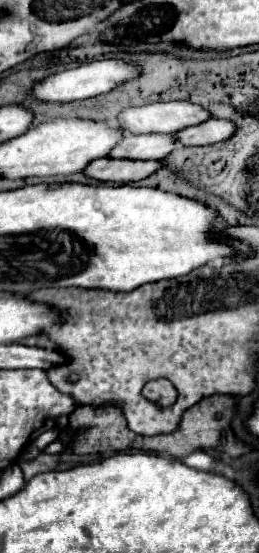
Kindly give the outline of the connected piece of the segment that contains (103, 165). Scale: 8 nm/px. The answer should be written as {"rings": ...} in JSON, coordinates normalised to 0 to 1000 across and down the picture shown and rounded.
{"rings":[[[363,288],[324,306],[324,316],[394,331],[510,331],[595,313],[625,291],[486,291],[486,288]]]}

